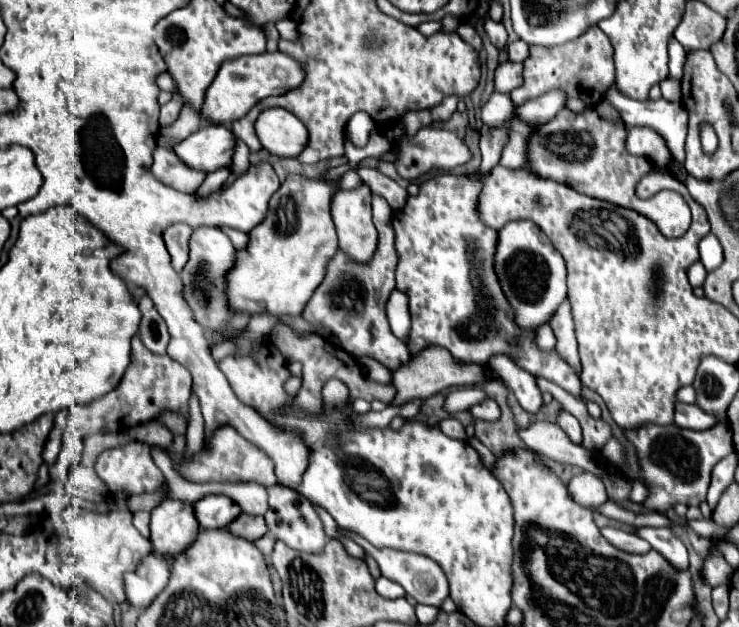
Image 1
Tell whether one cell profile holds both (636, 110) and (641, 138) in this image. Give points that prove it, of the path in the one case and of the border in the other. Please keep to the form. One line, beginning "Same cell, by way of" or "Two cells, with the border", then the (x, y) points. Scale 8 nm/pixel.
Two cells, with the border (627, 129), (633, 127), (653, 129), (665, 140), (672, 156)

